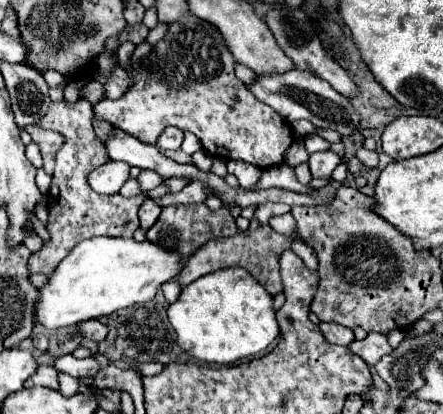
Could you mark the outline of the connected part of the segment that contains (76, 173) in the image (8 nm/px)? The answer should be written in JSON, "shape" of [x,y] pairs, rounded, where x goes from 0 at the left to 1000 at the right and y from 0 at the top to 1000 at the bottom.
{"shape":[[[181,234],[172,249],[131,244],[113,249],[104,283],[95,283],[90,307],[117,312],[144,326],[144,350],[126,384],[126,408],[117,418],[117,447],[104,471],[108,486],[108,558],[113,558],[113,587],[104,587],[86,611],[77,611],[63,630],[68,659],[99,659],[117,664],[131,635],[190,577],[217,572],[217,568],[244,568],[244,572],[298,572],[298,543],[312,543],[312,500],[334,481],[334,466],[316,466],[307,476],[271,476],[262,471],[226,471],[208,466],[199,457],[199,418],[235,394],[235,350],[217,336],[217,321],[208,312],[208,249],[190,234]]]}

